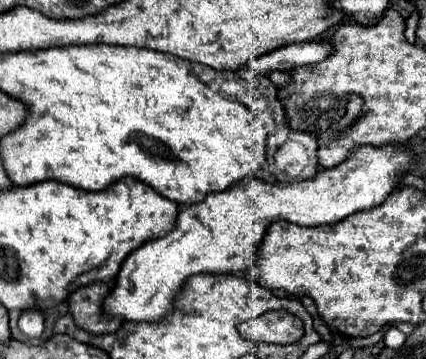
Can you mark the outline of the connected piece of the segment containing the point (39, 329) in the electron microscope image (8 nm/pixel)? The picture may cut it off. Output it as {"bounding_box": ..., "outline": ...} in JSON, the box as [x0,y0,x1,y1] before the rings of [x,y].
{"bounding_box":[19,311,45,339],"outline":[[[29,311],[29,313],[21,313],[19,319],[19,329],[23,335],[27,335],[29,339],[39,339],[43,335],[45,329],[45,319],[39,311]]]}

